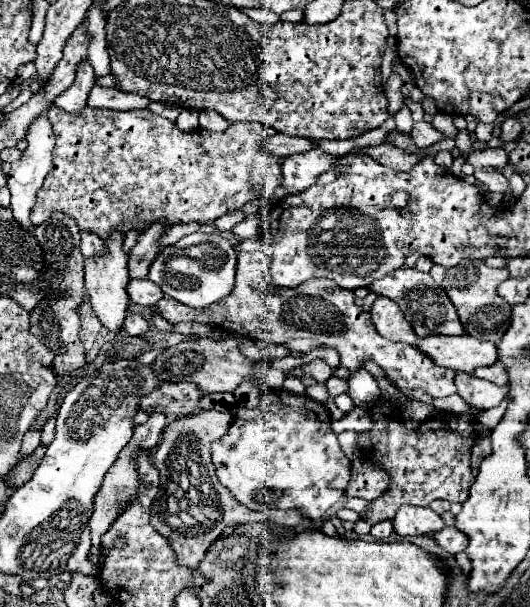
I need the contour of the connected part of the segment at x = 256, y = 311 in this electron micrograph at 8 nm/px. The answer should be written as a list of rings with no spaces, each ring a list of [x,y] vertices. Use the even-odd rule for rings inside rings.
[[[241,252],[237,256],[235,288],[227,298],[205,308],[191,308],[173,298],[163,298],[163,302],[157,306],[161,316],[171,324],[195,320],[273,344],[281,344],[283,340],[293,338],[319,338],[323,348],[333,348],[339,352],[341,366],[349,374],[361,370],[363,364],[371,360],[385,370],[389,382],[399,390],[421,388],[431,398],[447,398],[457,392],[453,384],[453,376],[457,374],[455,370],[437,366],[417,346],[391,342],[379,336],[371,322],[371,314],[355,304],[355,292],[345,290],[331,280],[309,280],[297,288],[281,288],[275,284],[265,288],[251,288],[251,254],[255,252]]]

